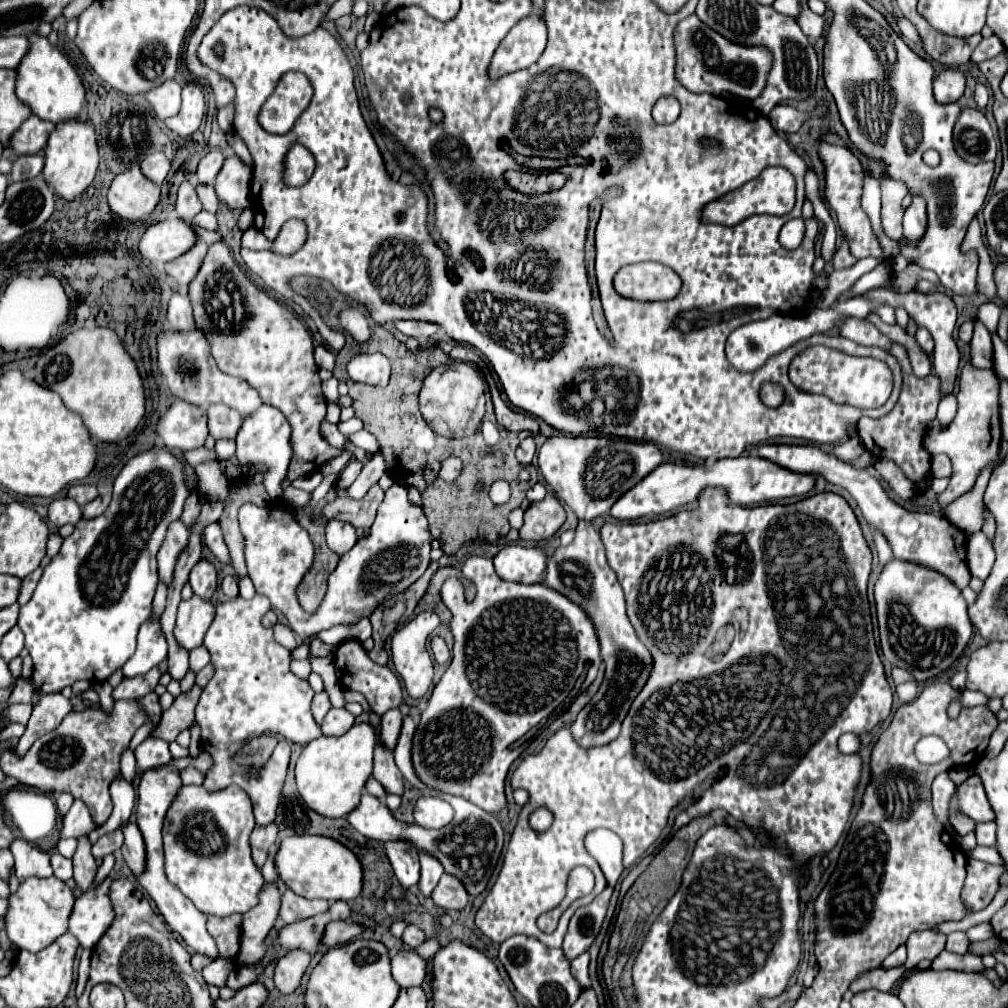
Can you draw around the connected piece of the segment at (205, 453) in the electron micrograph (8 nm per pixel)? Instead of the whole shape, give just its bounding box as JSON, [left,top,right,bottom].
[182,447,216,467]

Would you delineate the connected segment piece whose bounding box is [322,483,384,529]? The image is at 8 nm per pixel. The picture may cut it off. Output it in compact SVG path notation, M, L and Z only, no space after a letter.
M376 485L370 487L368 495L360 501L348 499L348 497L336 497L334 501L326 503L326 507L322 509L324 519L338 519L338 521L346 521L350 525L358 527L370 527L374 523L376 517L376 505L380 505L384 499L384 491Z

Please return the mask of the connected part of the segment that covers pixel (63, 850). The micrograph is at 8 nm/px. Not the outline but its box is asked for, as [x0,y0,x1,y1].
[57,839,77,859]

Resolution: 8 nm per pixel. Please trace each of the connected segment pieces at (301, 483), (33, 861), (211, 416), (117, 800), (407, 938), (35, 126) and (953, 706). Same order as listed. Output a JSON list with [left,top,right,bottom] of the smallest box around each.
[[292,471,322,493],[10,839,50,881],[206,405,242,439],[88,773,136,844],[402,925,426,949],[8,115,54,157],[948,689,988,713]]

